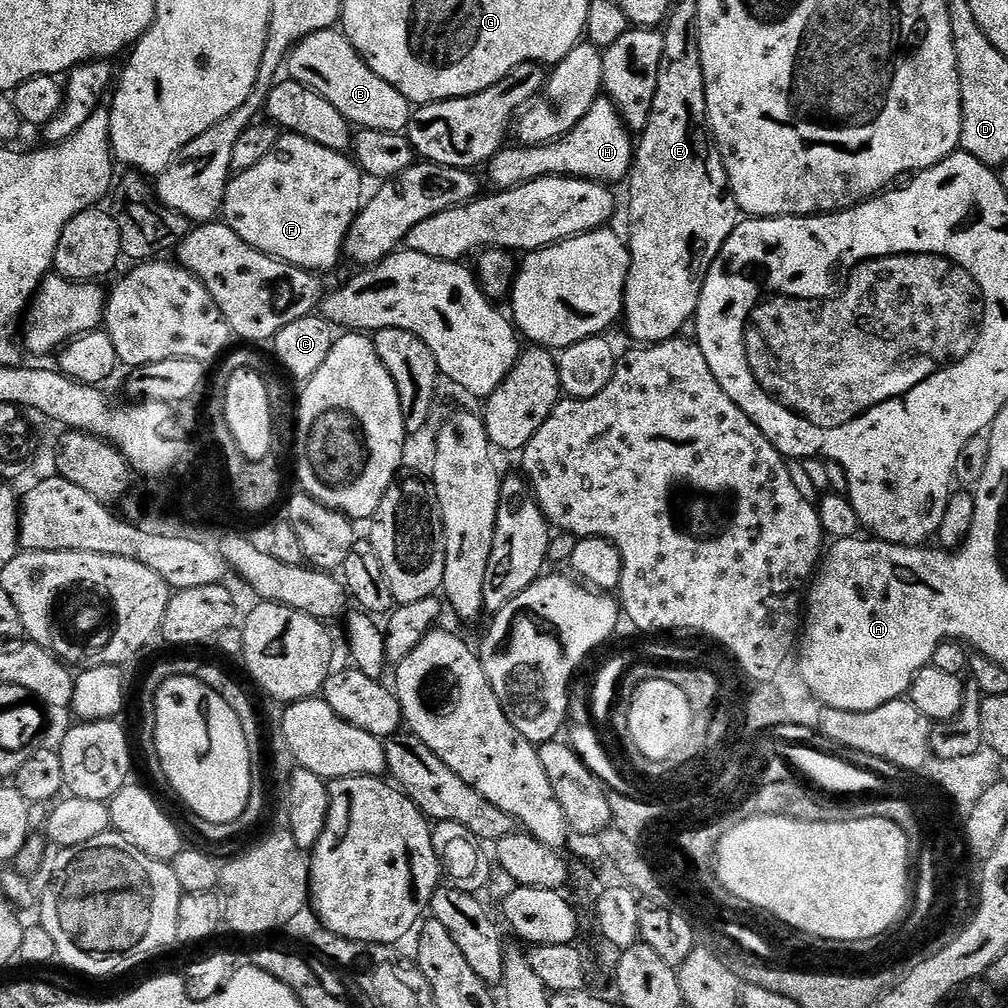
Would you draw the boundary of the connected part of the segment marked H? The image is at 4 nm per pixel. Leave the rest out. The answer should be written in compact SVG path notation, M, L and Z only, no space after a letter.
M607 98L596 100L594 106L590 106L586 118L582 118L582 122L578 122L578 126L574 126L574 130L570 130L560 139L551 140L549 144L515 147L501 148L500 152L494 154L494 158L488 161L486 171L488 171L488 180L493 184L491 186L493 189L517 188L526 182L534 182L538 178L546 178L547 176L577 176L583 180L597 180L600 184L616 186L619 180L620 183L627 181L634 159L633 133L628 131L628 127L624 125L624 119L620 117L611 100Z

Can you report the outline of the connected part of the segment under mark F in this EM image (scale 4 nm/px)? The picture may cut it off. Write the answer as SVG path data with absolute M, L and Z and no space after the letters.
M284 134L258 166L237 172L229 179L222 220L234 230L234 234L238 234L238 238L242 238L242 242L254 246L259 252L276 260L285 260L293 269L304 268L308 272L323 274L339 262L350 226L360 213L360 176L361 169L345 153L318 146L318 142L310 142L310 138Z

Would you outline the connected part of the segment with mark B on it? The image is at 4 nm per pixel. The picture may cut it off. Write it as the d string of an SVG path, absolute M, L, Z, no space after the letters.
M329 30L307 36L289 54L286 72L291 79L322 94L322 98L326 98L326 102L330 102L330 106L334 106L334 110L338 110L338 114L342 114L357 129L403 133L408 127L413 105L398 90L394 90L390 82L378 78L378 74L366 66L343 31Z

